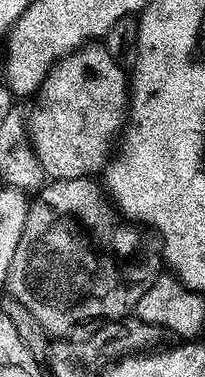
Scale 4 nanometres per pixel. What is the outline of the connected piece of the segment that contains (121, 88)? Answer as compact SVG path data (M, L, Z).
M85 47L69 57L64 57L48 72L39 90L40 102L30 113L32 146L42 163L44 174L51 180L76 179L95 176L109 164L108 144L116 132L123 130L130 113L130 81L123 64L109 55L104 47Z

